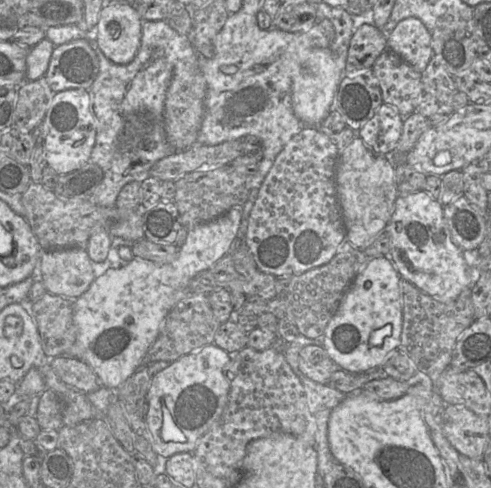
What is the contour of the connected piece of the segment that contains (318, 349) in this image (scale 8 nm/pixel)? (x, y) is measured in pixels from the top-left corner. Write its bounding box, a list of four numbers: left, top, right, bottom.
[299,345,338,384]

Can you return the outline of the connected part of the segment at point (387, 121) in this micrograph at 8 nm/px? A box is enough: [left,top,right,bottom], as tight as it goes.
[357,102,403,155]

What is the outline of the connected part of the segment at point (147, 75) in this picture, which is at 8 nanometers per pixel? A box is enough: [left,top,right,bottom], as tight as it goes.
[88,21,196,207]

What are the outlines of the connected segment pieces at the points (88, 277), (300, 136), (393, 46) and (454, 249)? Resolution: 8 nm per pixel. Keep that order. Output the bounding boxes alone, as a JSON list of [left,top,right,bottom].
[[38,248,95,300],[245,126,346,278],[387,17,433,73],[385,191,472,303]]

